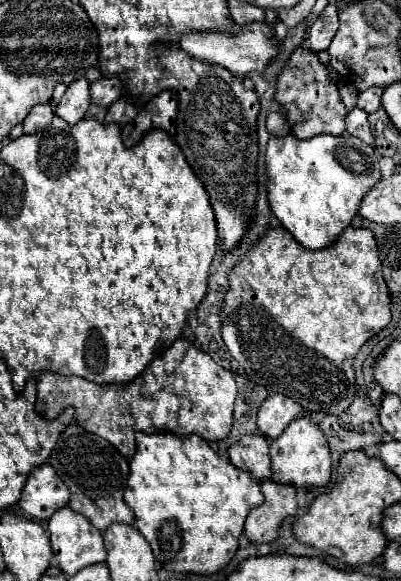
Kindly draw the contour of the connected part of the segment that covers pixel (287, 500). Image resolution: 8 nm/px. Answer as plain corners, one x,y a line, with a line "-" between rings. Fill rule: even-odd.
263,481
261,491
265,503
253,509
245,521
245,537
251,543
271,543
279,537
279,527
289,515
297,511
297,489
291,485
277,485
273,481

